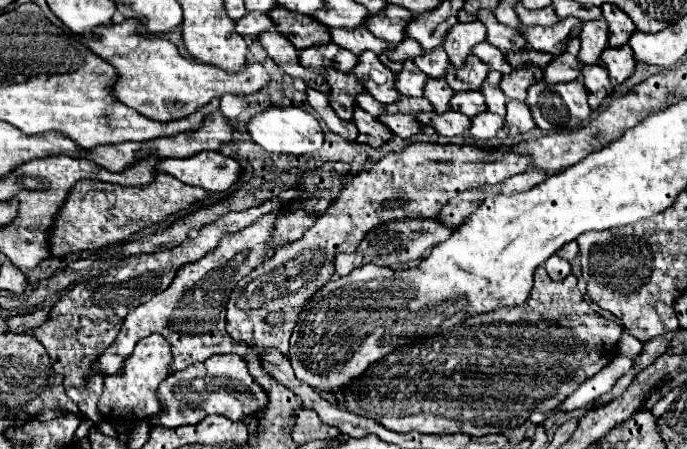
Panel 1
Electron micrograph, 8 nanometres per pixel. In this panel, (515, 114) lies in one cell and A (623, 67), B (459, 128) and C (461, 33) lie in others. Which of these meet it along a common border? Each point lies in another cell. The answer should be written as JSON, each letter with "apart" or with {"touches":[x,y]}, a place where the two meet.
{"A":"apart","B":"apart","C":"apart"}

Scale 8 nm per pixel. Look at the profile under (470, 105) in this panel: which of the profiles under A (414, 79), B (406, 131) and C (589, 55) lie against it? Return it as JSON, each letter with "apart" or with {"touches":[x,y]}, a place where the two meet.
{"A":"apart","B":"apart","C":"apart"}

